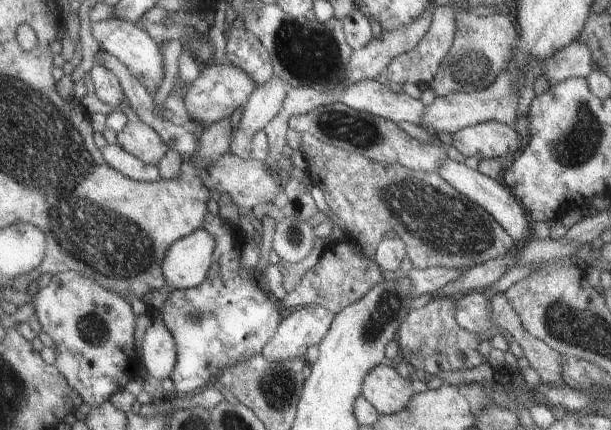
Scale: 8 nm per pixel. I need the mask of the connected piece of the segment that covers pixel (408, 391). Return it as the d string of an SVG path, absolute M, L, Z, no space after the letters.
M376 365L365 376L362 396L380 413L403 409L414 394L411 383L392 366Z

